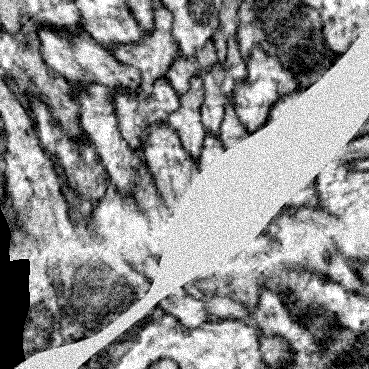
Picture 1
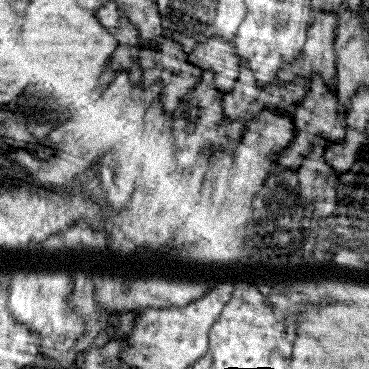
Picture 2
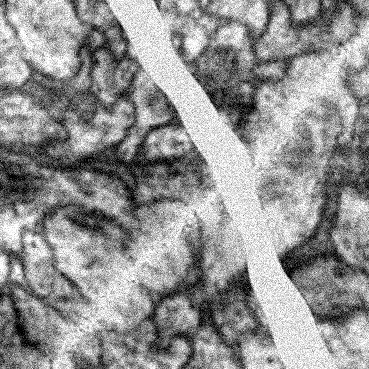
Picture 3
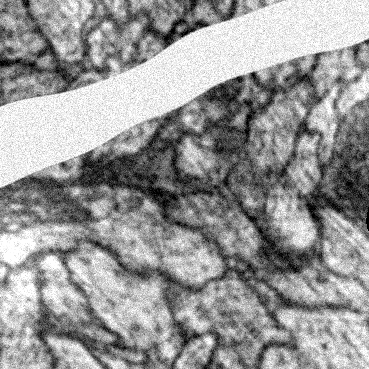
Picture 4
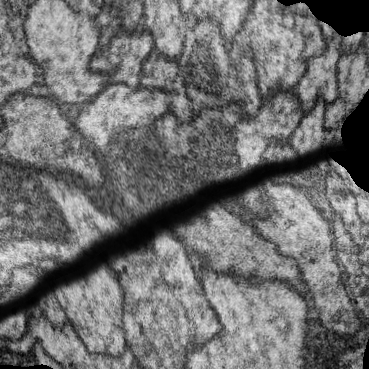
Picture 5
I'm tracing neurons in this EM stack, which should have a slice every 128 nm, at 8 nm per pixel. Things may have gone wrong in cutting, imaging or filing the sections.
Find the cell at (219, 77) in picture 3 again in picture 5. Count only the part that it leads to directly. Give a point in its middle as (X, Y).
(207, 67)

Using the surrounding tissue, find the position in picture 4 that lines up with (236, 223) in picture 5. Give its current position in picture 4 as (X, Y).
(291, 247)

